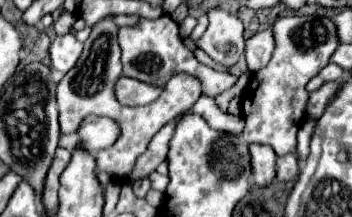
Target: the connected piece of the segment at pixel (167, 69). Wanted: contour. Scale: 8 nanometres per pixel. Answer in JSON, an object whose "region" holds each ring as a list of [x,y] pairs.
{"region":[[[160,16],[156,20],[140,18],[134,26],[122,26],[118,28],[118,44],[122,48],[122,64],[124,64],[124,76],[136,78],[140,82],[152,82],[156,86],[164,86],[176,72],[188,72],[192,76],[198,76],[202,82],[202,94],[216,96],[236,84],[236,76],[216,72],[204,64],[200,64],[192,50],[184,46],[184,42],[178,38],[178,24],[168,16]]]}

